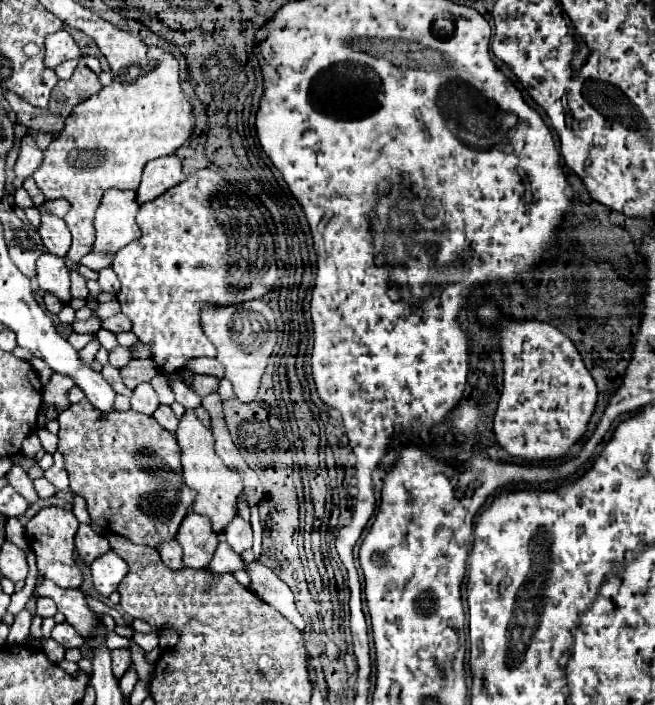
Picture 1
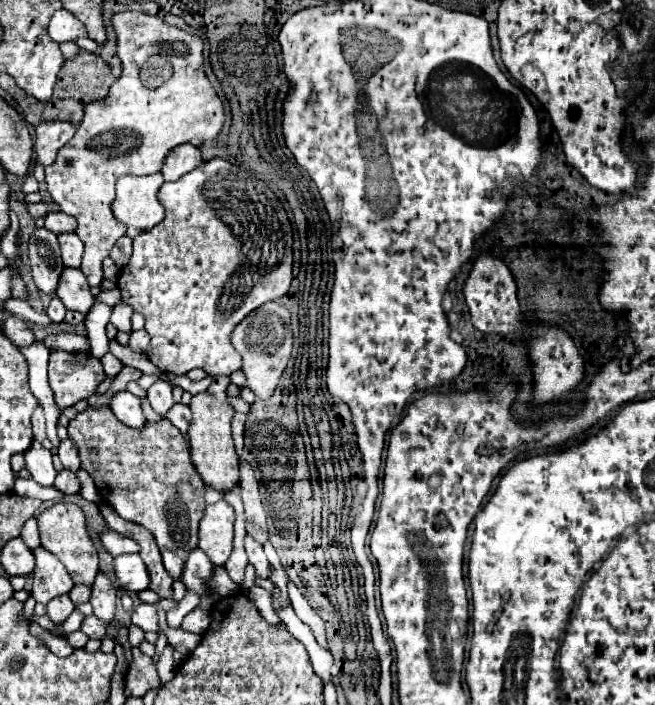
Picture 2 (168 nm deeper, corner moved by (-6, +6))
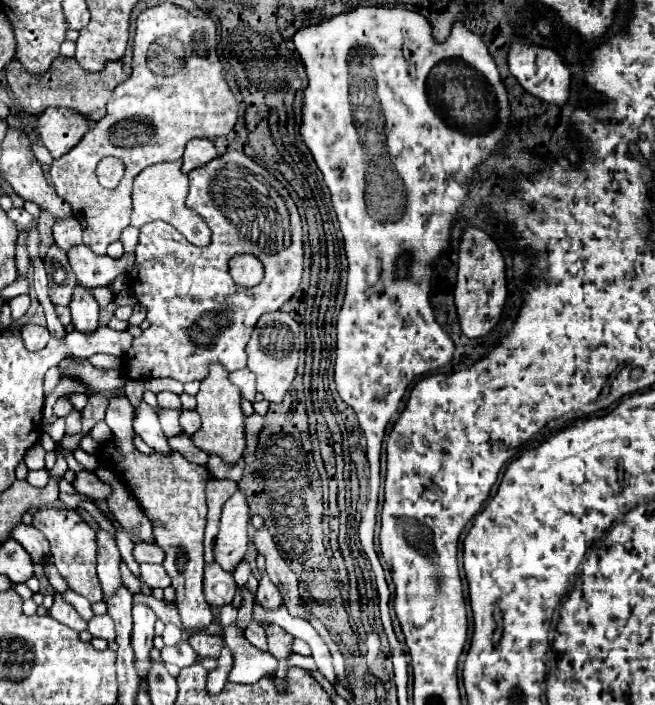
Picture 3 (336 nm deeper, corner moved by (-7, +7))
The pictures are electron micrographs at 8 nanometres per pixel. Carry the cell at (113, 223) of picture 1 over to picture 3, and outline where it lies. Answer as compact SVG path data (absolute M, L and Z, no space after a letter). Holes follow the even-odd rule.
M168 161L168 163L158 163L134 179L132 187L132 227L142 227L150 221L166 221L172 227L176 227L188 241L192 241L198 247L204 247L210 243L210 229L198 217L194 211L184 207L184 199L188 195L188 177L180 171L182 161Z

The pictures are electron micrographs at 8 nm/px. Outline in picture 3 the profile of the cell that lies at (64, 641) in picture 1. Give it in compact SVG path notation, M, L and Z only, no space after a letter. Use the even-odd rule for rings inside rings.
M94 615L88 623L88 631L92 633L92 637L100 637L106 641L112 641L116 637L112 619L108 615Z

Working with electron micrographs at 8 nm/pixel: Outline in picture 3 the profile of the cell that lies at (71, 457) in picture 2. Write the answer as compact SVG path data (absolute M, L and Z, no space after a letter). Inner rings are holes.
M74 409L66 417L66 435L76 435L76 433L82 433L82 417L78 409Z

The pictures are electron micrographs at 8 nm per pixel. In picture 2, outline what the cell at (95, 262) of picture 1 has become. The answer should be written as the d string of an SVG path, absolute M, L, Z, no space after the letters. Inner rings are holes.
M121 236L121 238L115 242L115 246L113 246L113 250L111 250L109 256L115 260L115 264L117 264L119 268L123 268L123 266L129 262L131 252L133 252L133 240L131 240L129 236Z

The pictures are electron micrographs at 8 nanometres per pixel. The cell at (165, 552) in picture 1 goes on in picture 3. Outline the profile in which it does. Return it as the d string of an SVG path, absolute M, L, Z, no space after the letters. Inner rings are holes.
M216 561L204 565L204 597L210 607L230 605L234 597L234 577L226 573Z

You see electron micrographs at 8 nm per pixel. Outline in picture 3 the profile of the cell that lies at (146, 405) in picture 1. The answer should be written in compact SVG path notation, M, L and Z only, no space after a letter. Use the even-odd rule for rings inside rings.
M160 391L156 397L158 397L158 405L164 409L180 409L182 407L178 395L174 395L170 391Z

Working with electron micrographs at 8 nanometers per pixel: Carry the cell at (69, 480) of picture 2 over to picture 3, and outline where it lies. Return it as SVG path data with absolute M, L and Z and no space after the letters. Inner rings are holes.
M80 471L80 473L76 473L72 485L74 485L74 489L80 495L88 495L88 497L92 497L96 501L106 499L108 493L110 493L110 489L92 471Z

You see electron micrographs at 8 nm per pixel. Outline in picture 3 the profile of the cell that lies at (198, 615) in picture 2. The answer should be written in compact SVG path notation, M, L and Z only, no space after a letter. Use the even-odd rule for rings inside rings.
M116 397L106 409L106 425L112 429L112 439L100 445L96 457L98 463L114 471L122 483L130 489L144 515L152 521L154 539L164 549L164 569L176 589L176 607L186 629L202 629L212 623L212 609L202 593L202 569L204 569L204 527L206 527L206 497L204 485L208 471L196 463L190 463L178 451L164 453L140 453L134 445L132 431L132 403L126 397Z

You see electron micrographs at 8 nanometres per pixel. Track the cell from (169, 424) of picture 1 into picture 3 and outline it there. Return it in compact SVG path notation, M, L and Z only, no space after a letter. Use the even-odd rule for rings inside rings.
M182 409L182 411L180 411L180 427L182 427L184 433L194 435L194 433L200 429L200 415L198 415L196 411Z

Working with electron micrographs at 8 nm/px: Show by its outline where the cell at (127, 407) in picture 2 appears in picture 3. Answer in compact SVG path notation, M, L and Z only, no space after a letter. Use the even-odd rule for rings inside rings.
M140 401L134 409L134 433L150 447L154 447L158 453L170 453L172 449L166 443L166 435L158 423L158 415L154 409Z

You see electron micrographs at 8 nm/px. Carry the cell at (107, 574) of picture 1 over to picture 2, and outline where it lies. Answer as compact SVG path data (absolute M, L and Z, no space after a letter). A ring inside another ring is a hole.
M123 554L115 558L115 572L117 578L121 582L121 586L127 592L139 592L139 590L147 590L151 584L149 572L145 562L141 560L139 554Z

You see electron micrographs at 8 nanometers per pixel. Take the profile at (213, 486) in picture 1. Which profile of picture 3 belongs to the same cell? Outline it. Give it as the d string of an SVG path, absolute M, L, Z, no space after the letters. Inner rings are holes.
M210 365L210 375L202 381L200 391L196 395L196 411L202 417L202 427L192 435L192 441L198 449L208 455L220 457L228 465L236 465L242 459L242 451L246 447L244 441L244 415L240 409L240 389L234 387L228 379L228 371L220 365Z

